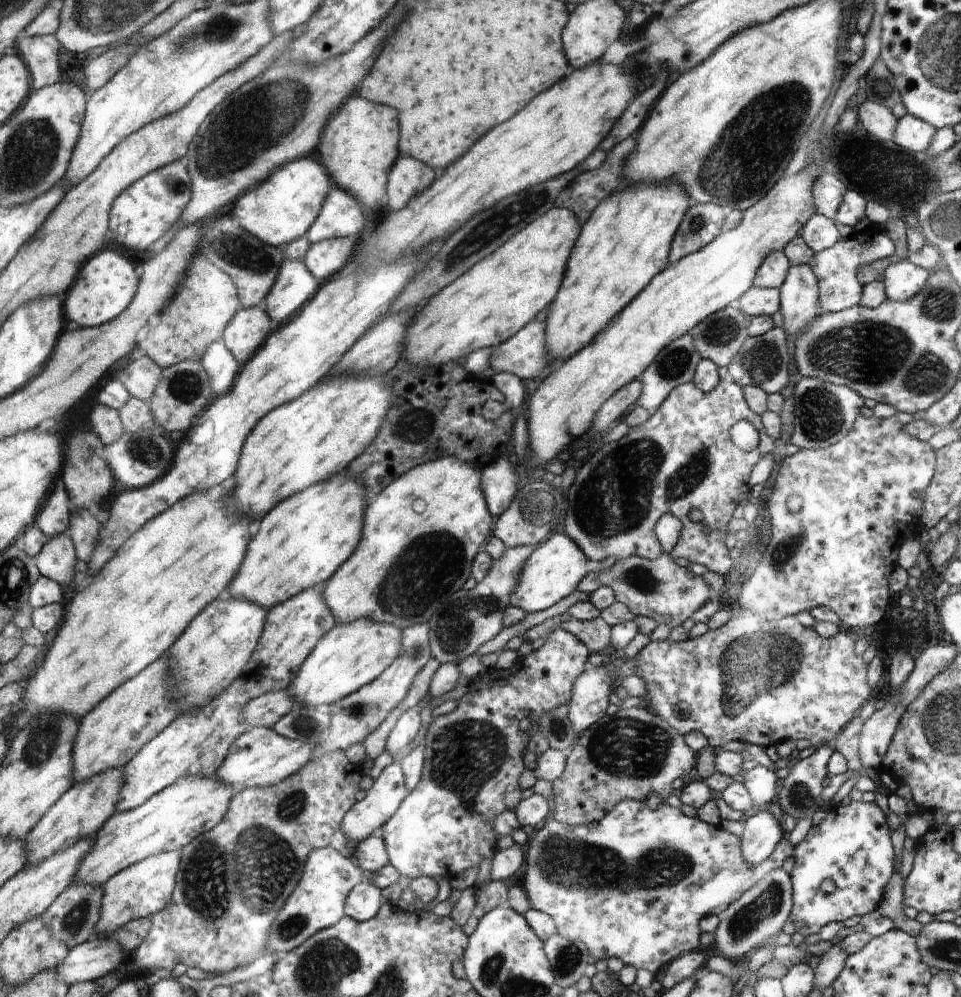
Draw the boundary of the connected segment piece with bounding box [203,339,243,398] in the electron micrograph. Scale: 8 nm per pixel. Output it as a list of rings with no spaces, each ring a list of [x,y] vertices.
[[[224,339],[212,344],[207,356],[204,357],[203,364],[210,374],[212,390],[217,398],[232,390],[236,384],[236,376],[243,367]]]

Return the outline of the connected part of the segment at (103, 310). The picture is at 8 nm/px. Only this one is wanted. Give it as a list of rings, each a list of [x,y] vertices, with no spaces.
[[[102,252],[96,258],[92,257],[86,265],[83,266],[76,284],[71,288],[65,298],[65,310],[68,310],[68,318],[84,326],[102,326],[112,320],[116,320],[128,306],[134,302],[140,276],[136,274],[136,266],[122,254],[118,252]]]

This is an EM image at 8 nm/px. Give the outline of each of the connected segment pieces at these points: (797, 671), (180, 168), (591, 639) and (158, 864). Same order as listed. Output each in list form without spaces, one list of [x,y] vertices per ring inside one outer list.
[[[736,612],[736,616],[732,620],[728,620],[724,626],[720,626],[718,630],[708,629],[706,634],[702,634],[698,638],[689,638],[681,642],[650,641],[632,660],[634,660],[634,675],[645,681],[648,692],[647,700],[650,701],[651,710],[661,718],[666,719],[680,735],[686,735],[692,731],[699,731],[704,734],[708,740],[708,745],[712,748],[722,748],[730,741],[740,741],[749,745],[762,746],[766,750],[767,747],[783,741],[799,739],[809,740],[815,748],[823,744],[832,745],[832,740],[838,738],[838,734],[842,733],[842,728],[852,722],[856,708],[860,708],[870,698],[870,692],[872,692],[868,686],[868,678],[866,678],[868,664],[864,662],[862,654],[856,654],[854,640],[844,636],[842,631],[833,637],[823,638],[816,633],[813,627],[805,627],[798,622],[795,615],[770,620],[754,614],[738,614]]]
[[[176,161],[156,172],[148,174],[122,193],[112,209],[112,230],[117,242],[126,244],[132,250],[150,250],[166,232],[180,223],[191,205],[195,188],[195,179],[189,166]]]
[[[600,616],[594,620],[570,619],[563,622],[560,628],[575,635],[591,652],[602,653],[602,650],[611,644],[611,626]]]
[[[166,852],[150,856],[116,874],[105,886],[103,920],[98,935],[114,934],[135,919],[152,918],[165,910],[175,898],[177,878],[183,862],[183,852]]]

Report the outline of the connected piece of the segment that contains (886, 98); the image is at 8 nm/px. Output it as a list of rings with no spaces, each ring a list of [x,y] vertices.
[[[881,57],[874,62],[872,68],[865,74],[864,82],[866,85],[863,89],[866,92],[867,100],[882,104],[889,109],[901,102],[894,76],[888,72],[888,68],[884,66]]]

